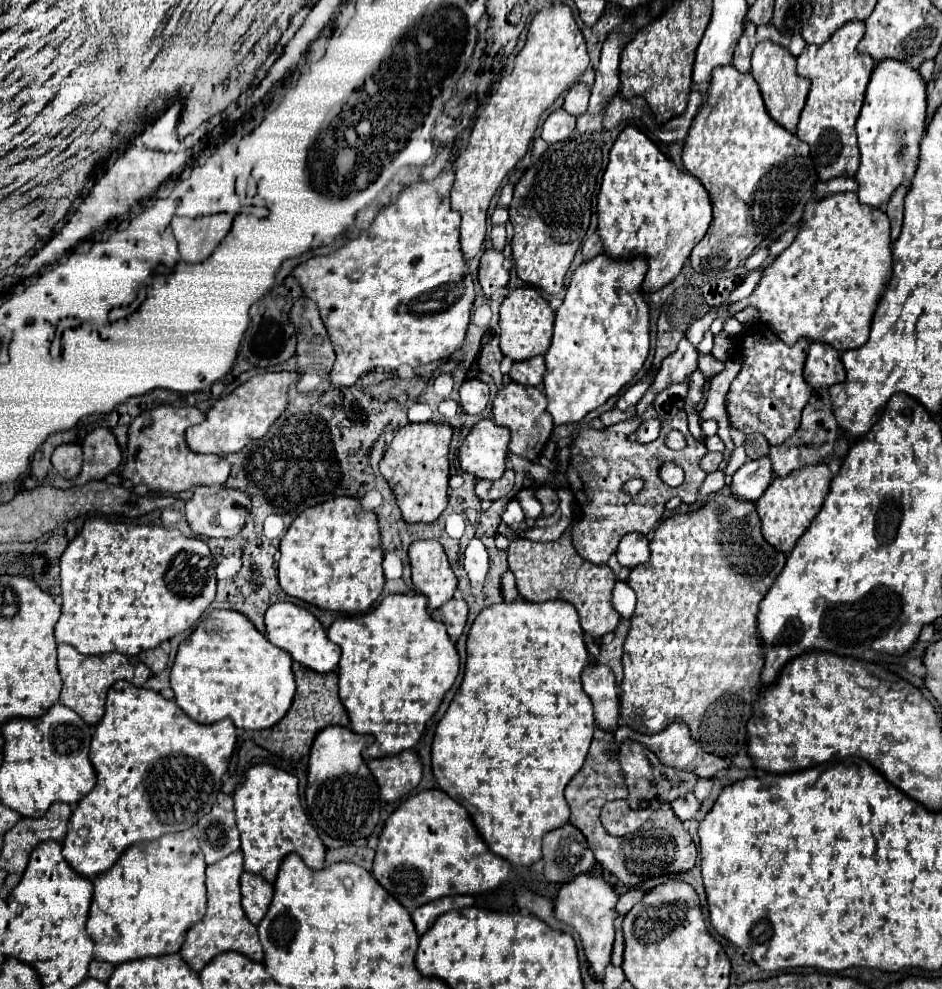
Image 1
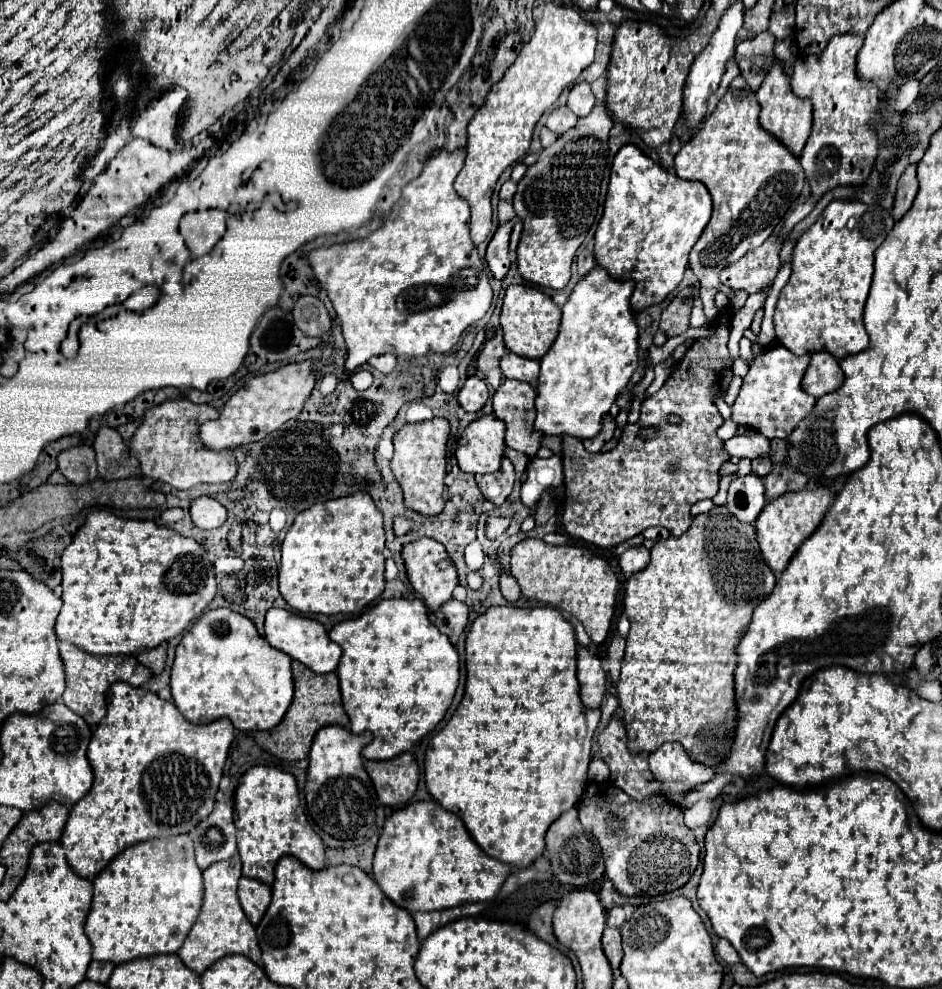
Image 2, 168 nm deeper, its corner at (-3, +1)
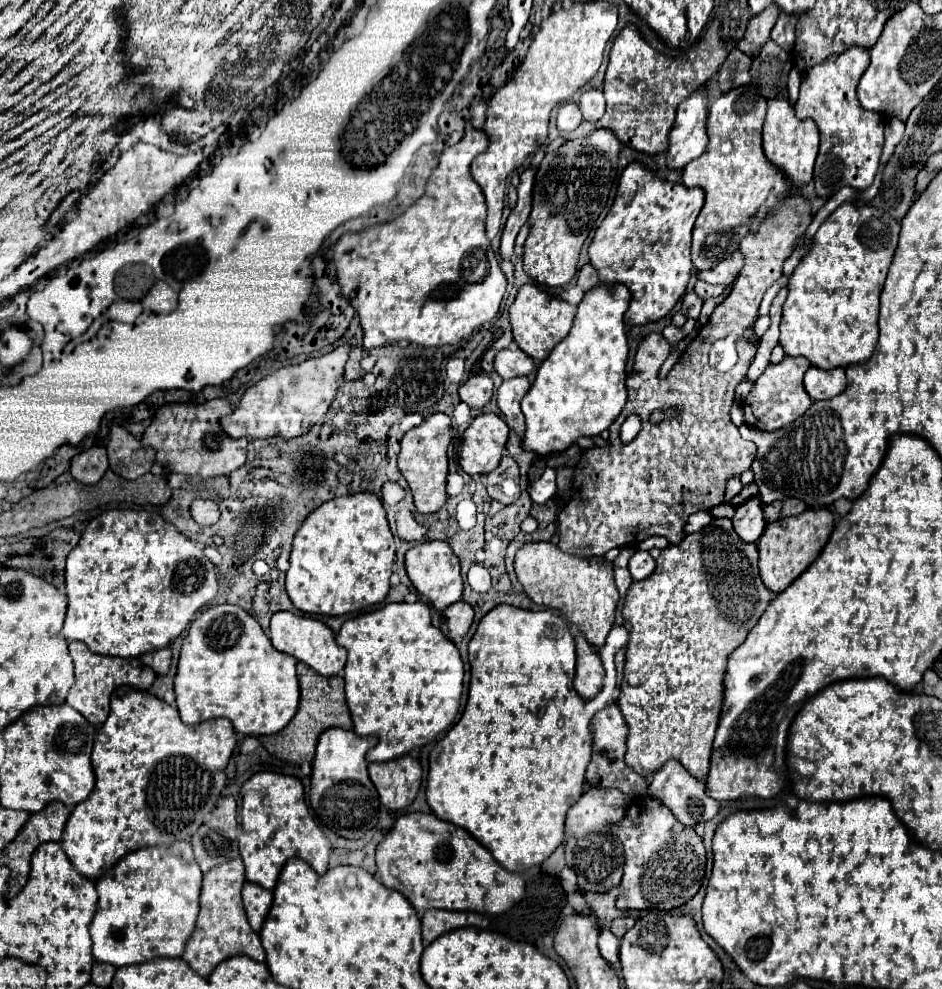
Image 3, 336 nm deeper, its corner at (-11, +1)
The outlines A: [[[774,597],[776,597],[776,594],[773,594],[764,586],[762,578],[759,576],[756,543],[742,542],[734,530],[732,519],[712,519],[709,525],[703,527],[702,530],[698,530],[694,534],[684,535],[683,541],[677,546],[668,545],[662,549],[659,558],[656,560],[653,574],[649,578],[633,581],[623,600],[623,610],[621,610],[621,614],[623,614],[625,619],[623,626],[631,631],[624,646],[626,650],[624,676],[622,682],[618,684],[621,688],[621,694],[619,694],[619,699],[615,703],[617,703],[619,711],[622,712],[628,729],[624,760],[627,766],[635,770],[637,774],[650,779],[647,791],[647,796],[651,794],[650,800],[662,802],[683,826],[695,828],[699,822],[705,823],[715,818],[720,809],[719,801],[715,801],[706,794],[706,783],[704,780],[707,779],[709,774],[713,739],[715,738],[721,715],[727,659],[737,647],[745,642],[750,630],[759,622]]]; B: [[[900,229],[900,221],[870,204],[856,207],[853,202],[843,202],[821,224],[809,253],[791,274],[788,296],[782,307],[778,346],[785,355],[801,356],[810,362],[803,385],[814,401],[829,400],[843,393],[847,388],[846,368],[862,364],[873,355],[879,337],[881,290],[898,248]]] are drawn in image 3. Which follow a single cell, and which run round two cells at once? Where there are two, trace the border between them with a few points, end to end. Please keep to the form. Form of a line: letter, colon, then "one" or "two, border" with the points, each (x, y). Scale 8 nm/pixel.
A: two, border (650, 779), (669, 759), (676, 759), (694, 777), (703, 780)
B: two, border (811, 366), (814, 365), (822, 369), (833, 369), (835, 367), (843, 367), (845, 369)

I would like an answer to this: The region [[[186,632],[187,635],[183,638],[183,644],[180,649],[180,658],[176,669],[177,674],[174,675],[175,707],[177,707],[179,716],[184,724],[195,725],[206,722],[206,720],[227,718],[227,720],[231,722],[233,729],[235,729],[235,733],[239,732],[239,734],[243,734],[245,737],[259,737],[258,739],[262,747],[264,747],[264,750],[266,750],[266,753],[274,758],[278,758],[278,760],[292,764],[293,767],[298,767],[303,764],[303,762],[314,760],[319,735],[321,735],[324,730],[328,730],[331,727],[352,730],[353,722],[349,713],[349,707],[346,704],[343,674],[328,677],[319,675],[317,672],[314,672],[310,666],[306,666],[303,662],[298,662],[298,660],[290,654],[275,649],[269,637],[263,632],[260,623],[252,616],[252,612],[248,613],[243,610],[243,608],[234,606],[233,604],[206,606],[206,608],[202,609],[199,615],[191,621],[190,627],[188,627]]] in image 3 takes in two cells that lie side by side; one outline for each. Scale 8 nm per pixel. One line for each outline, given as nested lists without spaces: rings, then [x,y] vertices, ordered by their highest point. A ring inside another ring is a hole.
[[[220,604],[214,606],[206,606],[200,611],[199,615],[190,623],[190,627],[186,630],[187,635],[183,638],[182,646],[180,649],[180,658],[177,665],[177,674],[174,675],[174,692],[176,696],[176,706],[181,717],[182,722],[188,725],[200,724],[206,720],[216,718],[227,718],[235,729],[235,733],[243,734],[243,736],[268,736],[277,734],[283,730],[287,724],[295,717],[300,701],[300,685],[296,675],[296,667],[298,660],[290,654],[280,652],[273,647],[273,643],[265,632],[263,632],[260,623],[257,622],[252,612],[247,612],[239,606],[233,604]]]
[[[298,662],[296,675],[300,685],[300,701],[295,717],[277,734],[258,738],[266,753],[278,760],[292,764],[293,767],[314,760],[319,735],[324,730],[331,727],[346,730],[353,728],[349,707],[346,704],[343,674],[326,677],[317,674],[303,662]]]

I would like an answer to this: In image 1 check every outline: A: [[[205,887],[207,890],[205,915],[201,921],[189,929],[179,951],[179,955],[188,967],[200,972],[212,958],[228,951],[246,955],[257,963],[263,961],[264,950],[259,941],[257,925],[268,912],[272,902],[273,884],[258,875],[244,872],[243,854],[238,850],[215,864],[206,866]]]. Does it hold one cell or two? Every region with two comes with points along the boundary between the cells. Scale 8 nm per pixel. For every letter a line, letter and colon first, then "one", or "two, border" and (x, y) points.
A: two, border (243, 871), (238, 881), (240, 903), (245, 916), (256, 926)

